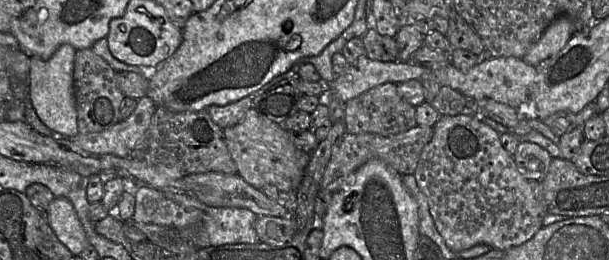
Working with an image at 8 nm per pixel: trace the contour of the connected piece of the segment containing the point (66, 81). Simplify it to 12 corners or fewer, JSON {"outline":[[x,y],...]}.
{"outline":[[75,53],[30,55],[30,105],[48,128],[79,133]]}

